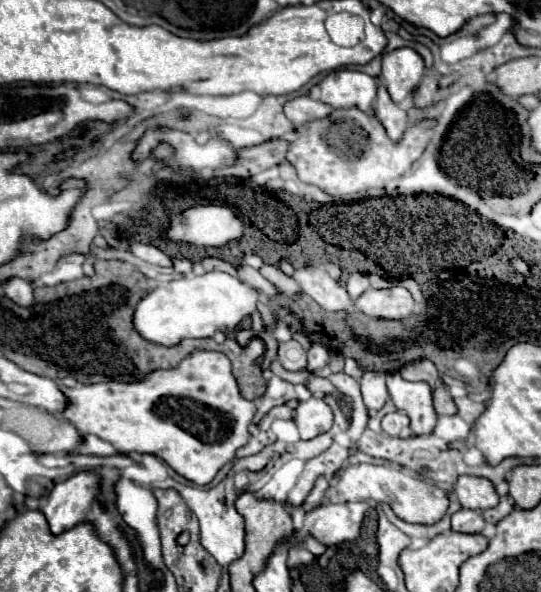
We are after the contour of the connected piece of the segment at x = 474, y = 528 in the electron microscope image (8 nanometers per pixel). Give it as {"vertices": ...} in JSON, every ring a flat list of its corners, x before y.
{"vertices":[[461,508,459,512,455,512,451,516,451,528,455,532,481,532,485,526,485,520,481,516,481,512,477,510,469,510,469,508]]}

